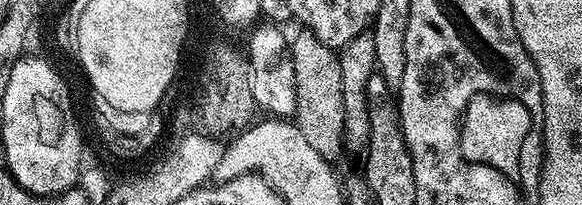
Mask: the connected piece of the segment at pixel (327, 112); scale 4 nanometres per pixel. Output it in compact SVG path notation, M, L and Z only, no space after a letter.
M315 33L300 34L290 42L294 60L294 84L296 85L296 113L294 125L306 136L310 148L326 161L335 163L336 157L345 153L344 101L342 100L342 68L339 53L333 47L322 44Z

